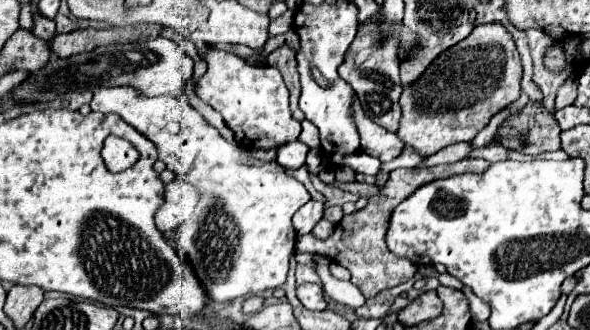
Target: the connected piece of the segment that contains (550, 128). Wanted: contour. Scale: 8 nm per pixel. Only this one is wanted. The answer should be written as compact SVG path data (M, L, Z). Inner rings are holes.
M529 101L525 107L511 113L497 129L493 141L519 153L539 155L545 151L559 151L559 125L553 113L543 107L543 101Z

